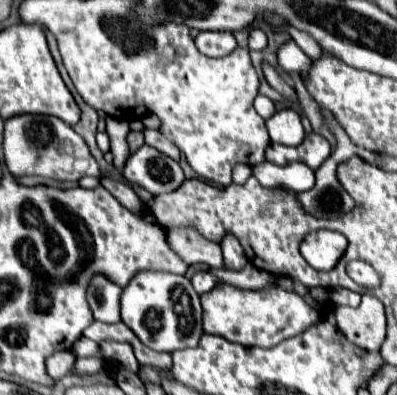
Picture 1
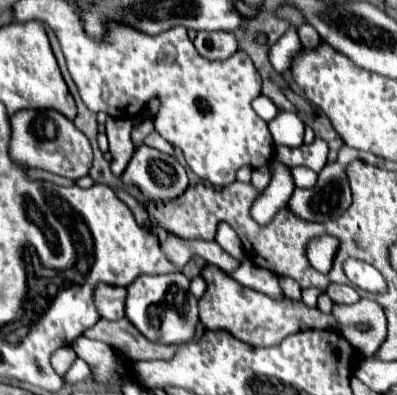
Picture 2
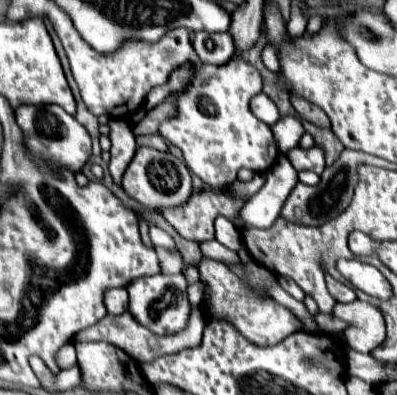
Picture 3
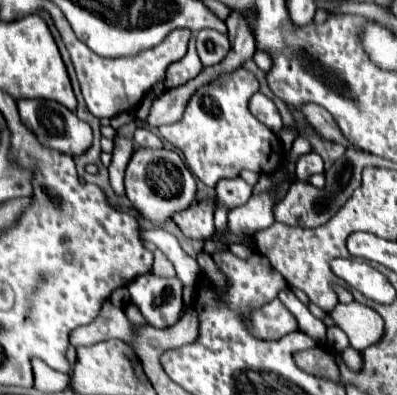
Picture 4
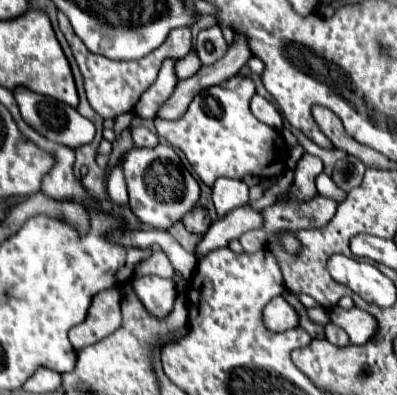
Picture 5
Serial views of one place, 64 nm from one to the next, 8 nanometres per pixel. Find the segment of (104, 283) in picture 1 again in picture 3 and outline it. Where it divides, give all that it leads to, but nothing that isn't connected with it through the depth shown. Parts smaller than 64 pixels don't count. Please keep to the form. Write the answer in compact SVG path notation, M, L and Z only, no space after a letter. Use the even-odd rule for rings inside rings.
M110 288L106 294L104 294L104 306L106 306L106 312L108 314L122 314L128 306L128 292L126 288Z

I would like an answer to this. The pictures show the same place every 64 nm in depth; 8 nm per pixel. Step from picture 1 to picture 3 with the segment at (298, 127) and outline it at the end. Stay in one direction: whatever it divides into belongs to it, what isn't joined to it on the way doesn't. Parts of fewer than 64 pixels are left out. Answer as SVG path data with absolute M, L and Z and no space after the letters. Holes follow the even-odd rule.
M284 116L272 126L272 134L274 134L274 140L278 144L278 150L288 152L288 150L298 146L298 142L304 134L304 126L298 122L298 118Z

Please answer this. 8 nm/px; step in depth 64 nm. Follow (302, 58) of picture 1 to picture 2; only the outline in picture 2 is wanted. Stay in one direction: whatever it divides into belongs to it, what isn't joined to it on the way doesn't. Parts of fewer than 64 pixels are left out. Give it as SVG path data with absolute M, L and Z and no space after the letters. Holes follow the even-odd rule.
M290 28L272 48L270 48L270 62L276 72L286 72L292 66L292 60L300 54L302 44L298 40L296 28Z

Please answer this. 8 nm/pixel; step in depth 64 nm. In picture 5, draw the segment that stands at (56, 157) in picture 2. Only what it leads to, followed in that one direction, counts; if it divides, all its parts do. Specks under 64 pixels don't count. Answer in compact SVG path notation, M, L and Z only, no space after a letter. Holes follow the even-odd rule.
M16 88L14 90L14 98L16 98L18 106L20 106L20 114L22 114L24 122L28 126L32 126L36 132L40 132L44 138L48 138L52 142L58 142L62 146L68 146L72 150L92 142L92 138L94 138L94 124L88 118L80 116L76 108L70 108L68 104L50 100L50 98L40 96L40 94L34 94L34 92L26 90L26 88Z

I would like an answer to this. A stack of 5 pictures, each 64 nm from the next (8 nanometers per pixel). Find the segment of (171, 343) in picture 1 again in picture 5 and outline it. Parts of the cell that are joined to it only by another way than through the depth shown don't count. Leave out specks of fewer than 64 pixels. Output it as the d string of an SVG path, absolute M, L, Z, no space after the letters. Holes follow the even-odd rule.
M140 276L132 280L132 290L140 298L144 308L148 308L148 312L152 312L152 316L160 320L168 316L174 308L176 300L174 280L166 280L160 276Z

